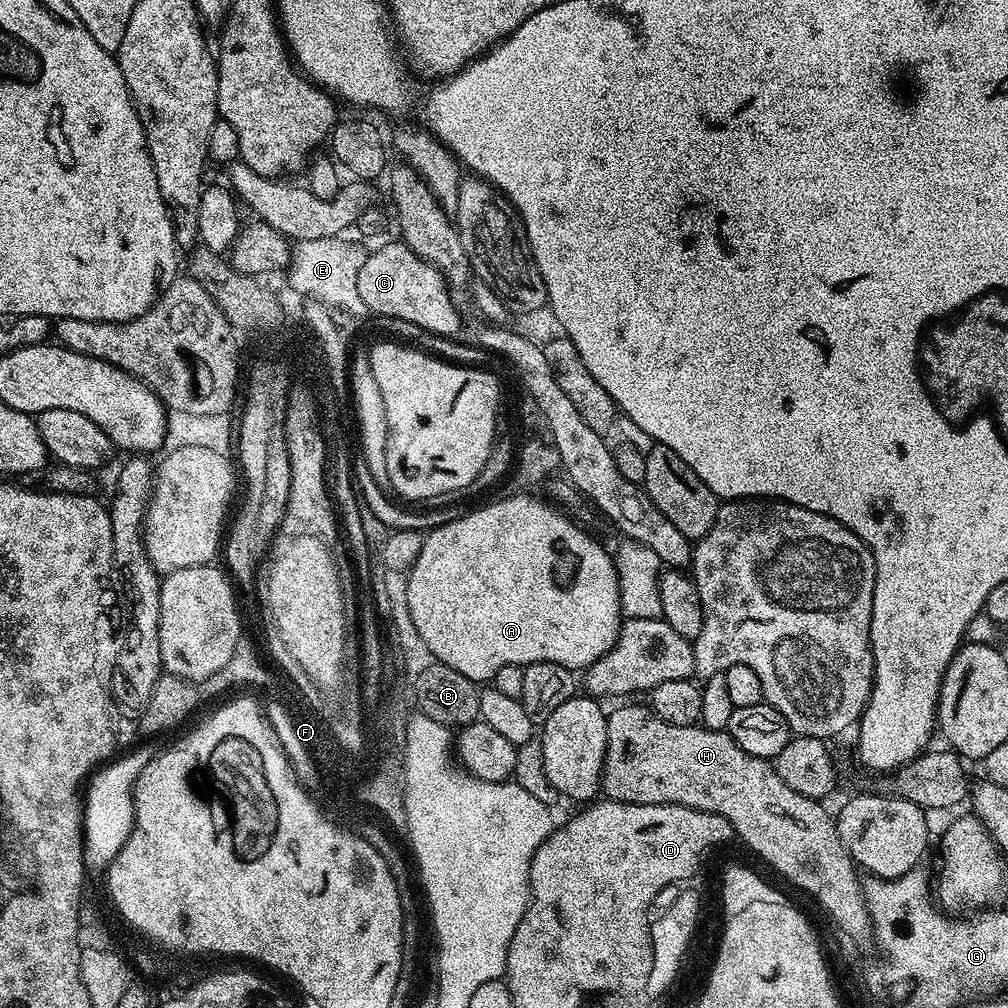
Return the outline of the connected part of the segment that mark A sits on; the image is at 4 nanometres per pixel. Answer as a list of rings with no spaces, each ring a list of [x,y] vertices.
[[[532,494],[497,499],[493,504],[484,504],[473,512],[465,511],[456,521],[433,528],[424,536],[421,553],[418,554],[412,568],[407,571],[406,595],[409,598],[410,618],[413,619],[414,629],[418,630],[418,634],[439,663],[450,666],[458,670],[458,674],[466,674],[466,678],[477,682],[491,681],[492,676],[498,674],[498,670],[502,670],[502,666],[507,664],[523,666],[534,662],[554,662],[558,666],[566,666],[573,670],[588,669],[614,647],[622,623],[619,578],[616,576],[613,557],[608,557],[607,550],[590,533],[583,532],[572,521],[575,519],[571,515],[557,510],[551,503],[543,504],[542,501],[535,500]]]

